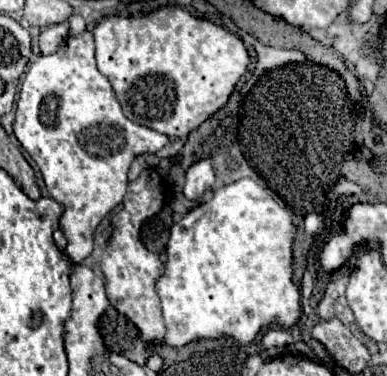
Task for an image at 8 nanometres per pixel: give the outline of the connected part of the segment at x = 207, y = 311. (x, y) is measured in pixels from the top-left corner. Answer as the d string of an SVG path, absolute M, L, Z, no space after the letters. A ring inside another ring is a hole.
M260 176L260 182L254 182L252 178L242 178L238 182L232 182L228 186L222 186L214 192L214 198L210 202L200 204L198 208L190 210L180 222L176 222L170 230L170 240L166 244L166 262L164 262L164 272L156 282L156 292L160 296L160 304L162 304L162 316L168 328L166 334L166 344L170 346L186 346L192 340L200 340L200 338L218 338L218 336L232 336L234 340L248 344L256 338L256 334L260 332L262 326L266 324L280 324L284 328L290 328L296 324L296 320L300 318L300 292L292 282L292 244L296 238L296 226L292 224L292 210L286 206L286 203L270 189L263 178Z

